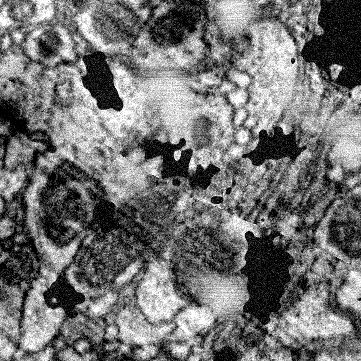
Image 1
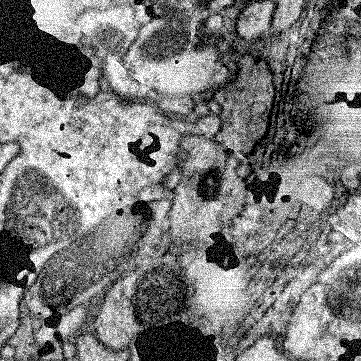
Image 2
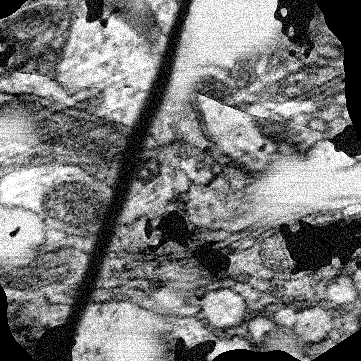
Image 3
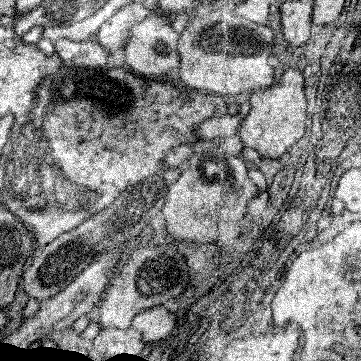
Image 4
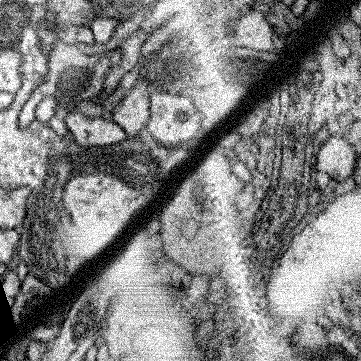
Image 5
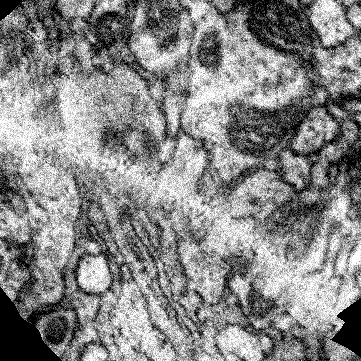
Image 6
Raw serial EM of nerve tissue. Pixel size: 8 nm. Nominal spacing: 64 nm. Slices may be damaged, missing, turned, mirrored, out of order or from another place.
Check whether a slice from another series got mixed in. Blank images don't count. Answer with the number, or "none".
none

